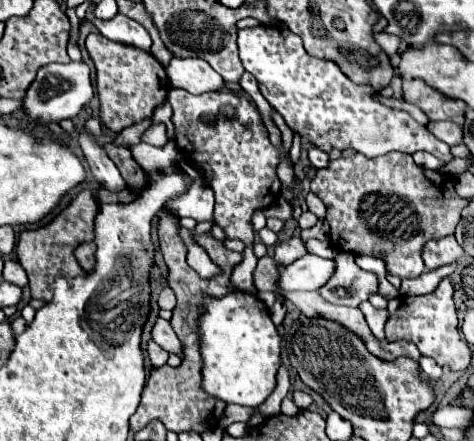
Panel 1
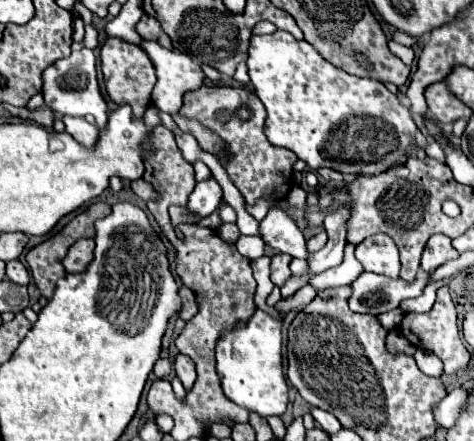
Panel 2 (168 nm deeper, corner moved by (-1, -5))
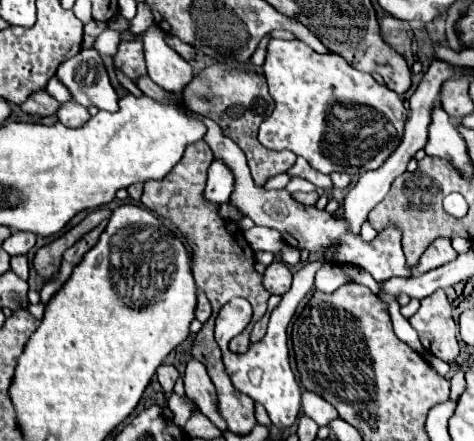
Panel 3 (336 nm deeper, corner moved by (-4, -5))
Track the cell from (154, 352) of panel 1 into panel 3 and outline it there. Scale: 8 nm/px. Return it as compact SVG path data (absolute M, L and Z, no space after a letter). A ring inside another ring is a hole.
M160 365L158 371L156 371L156 375L158 375L158 383L160 383L162 389L164 389L164 399L166 399L166 403L168 403L168 399L170 399L170 395L172 395L172 389L174 389L174 383L176 383L176 379L178 379L178 371L176 371L176 367L172 367L172 365Z

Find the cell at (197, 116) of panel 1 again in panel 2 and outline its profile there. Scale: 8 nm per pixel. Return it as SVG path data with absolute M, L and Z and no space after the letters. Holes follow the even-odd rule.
M203 85L197 91L189 91L183 97L183 107L179 109L187 119L201 119L209 131L221 137L225 143L225 151L229 151L229 163L223 159L219 163L227 171L233 185L241 191L247 205L257 203L257 199L273 199L281 201L287 197L291 189L291 175L297 157L293 151L285 147L273 147L269 139L265 139L263 123L265 123L265 105L259 101L255 93L245 87L219 87L219 85Z

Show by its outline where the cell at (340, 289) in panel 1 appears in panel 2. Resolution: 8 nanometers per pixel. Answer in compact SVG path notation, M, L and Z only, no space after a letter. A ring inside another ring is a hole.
M365 271L349 285L351 311L379 315L379 313L397 309L403 299L419 297L423 293L427 285L427 277L429 277L427 273L419 271L413 283L405 283L403 279L389 279L389 277Z

